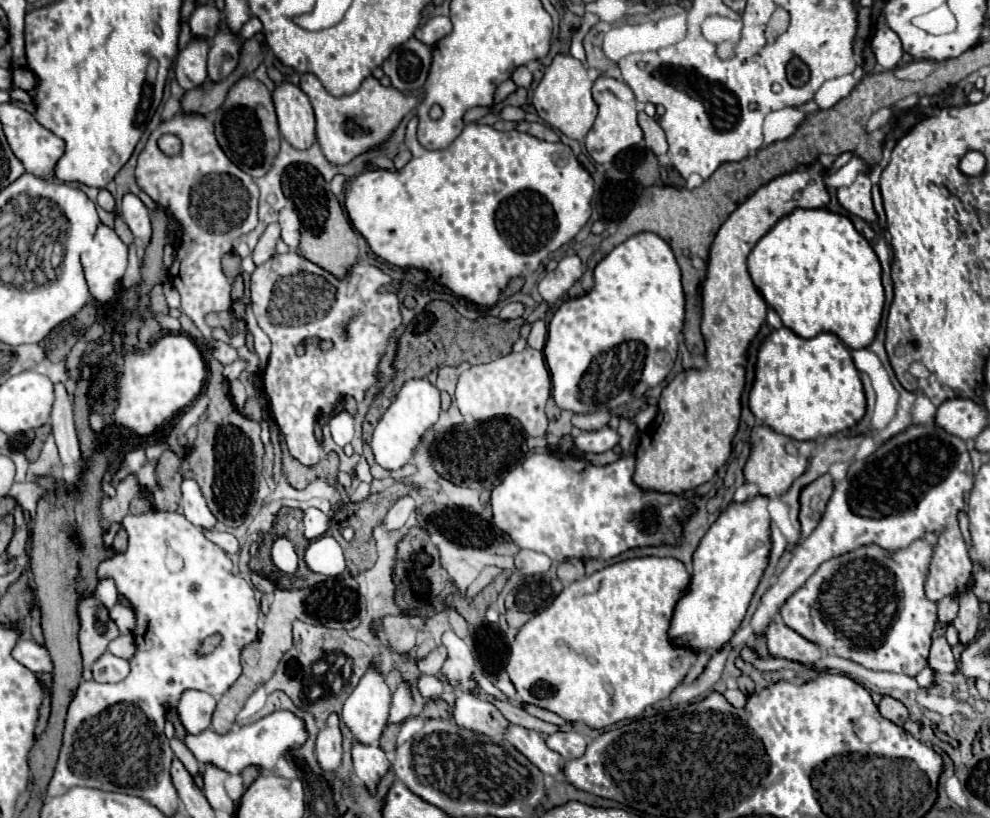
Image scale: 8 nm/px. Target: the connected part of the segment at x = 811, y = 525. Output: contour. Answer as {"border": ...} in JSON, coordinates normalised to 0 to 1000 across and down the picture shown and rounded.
{"border":[[[829,581],[821,590],[817,590],[809,605],[807,605],[807,639],[809,639],[809,656],[805,664],[809,664],[829,637],[833,617],[837,612],[837,605],[841,600],[841,586],[839,581]]]}

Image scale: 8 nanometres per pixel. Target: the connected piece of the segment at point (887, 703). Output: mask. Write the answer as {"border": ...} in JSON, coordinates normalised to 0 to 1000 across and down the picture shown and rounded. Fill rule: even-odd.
{"border":[[[892,852],[890,859],[888,859],[888,869],[890,869],[890,874],[892,874],[894,879],[902,881],[904,886],[912,886],[912,884],[918,879],[916,864],[914,864],[910,857],[902,855],[902,852]]]}

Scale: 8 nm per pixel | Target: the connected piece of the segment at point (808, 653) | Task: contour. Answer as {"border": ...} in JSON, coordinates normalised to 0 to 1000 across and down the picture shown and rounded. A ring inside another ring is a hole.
{"border":[[[781,759],[775,767],[773,779],[777,798],[783,803],[793,803],[799,808],[807,808],[811,813],[821,813],[829,806],[829,793],[821,784],[805,776],[805,771],[801,771],[789,759]]]}

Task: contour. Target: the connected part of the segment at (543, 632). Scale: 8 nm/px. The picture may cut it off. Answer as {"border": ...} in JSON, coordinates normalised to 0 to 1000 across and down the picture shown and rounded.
{"border":[[[680,681],[631,683],[631,686],[619,688],[619,691],[611,693],[611,696],[595,703],[595,705],[587,705],[587,708],[575,713],[551,747],[546,747],[544,752],[534,757],[520,776],[520,784],[516,789],[516,803],[514,803],[514,811],[512,811],[512,825],[514,825],[516,835],[520,837],[524,855],[528,859],[540,862],[544,867],[559,869],[565,877],[569,877],[571,881],[575,881],[575,884],[591,884],[597,891],[609,891],[609,889],[615,889],[615,886],[619,886],[619,884],[623,884],[627,879],[641,879],[641,877],[645,877],[652,869],[652,864],[676,852],[676,847],[688,835],[688,830],[692,828],[692,823],[696,820],[696,815],[704,806],[704,801],[700,796],[680,791],[674,784],[674,769],[676,769],[676,762],[678,762],[678,752],[680,752],[682,737],[692,725],[694,715],[696,715],[696,700],[692,698],[690,688],[680,683]]]}

